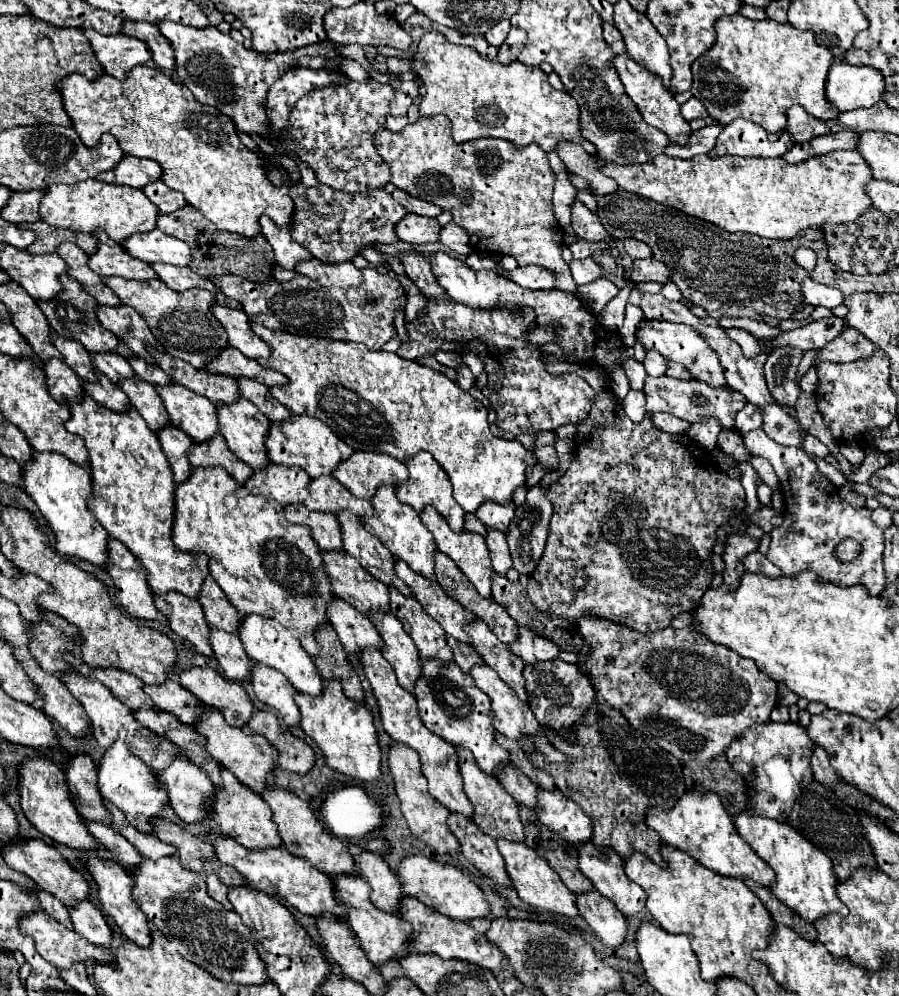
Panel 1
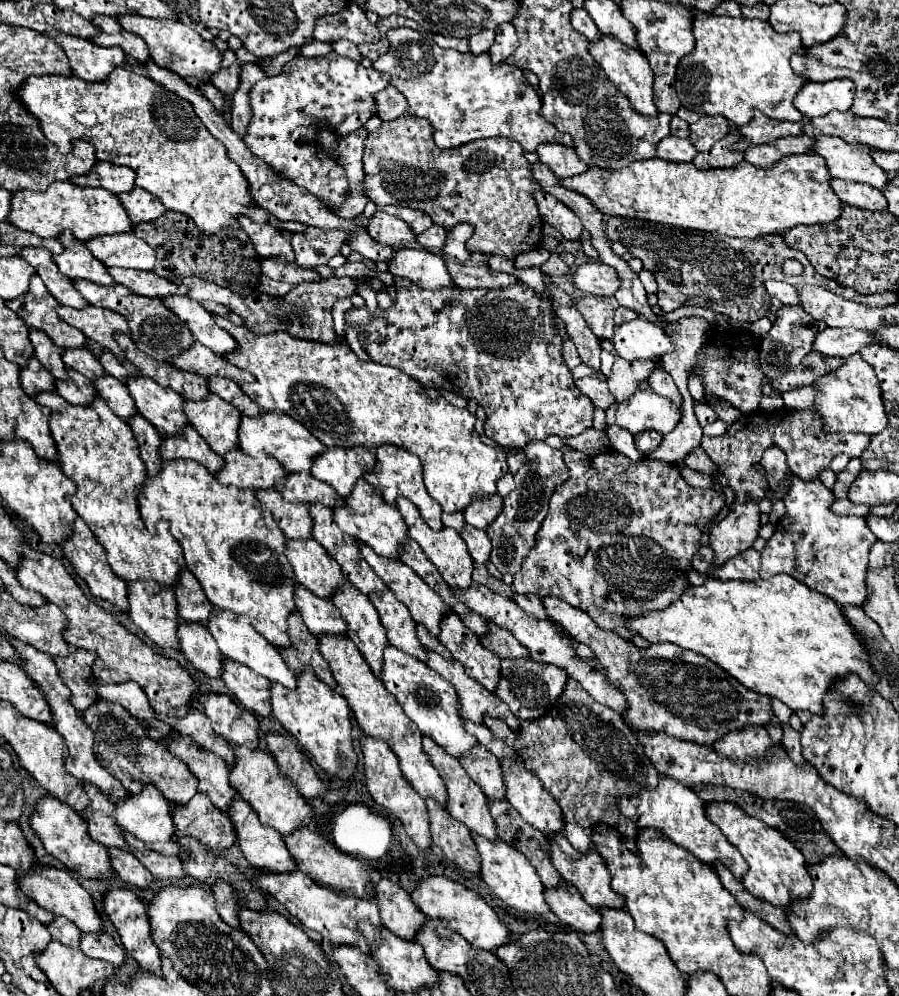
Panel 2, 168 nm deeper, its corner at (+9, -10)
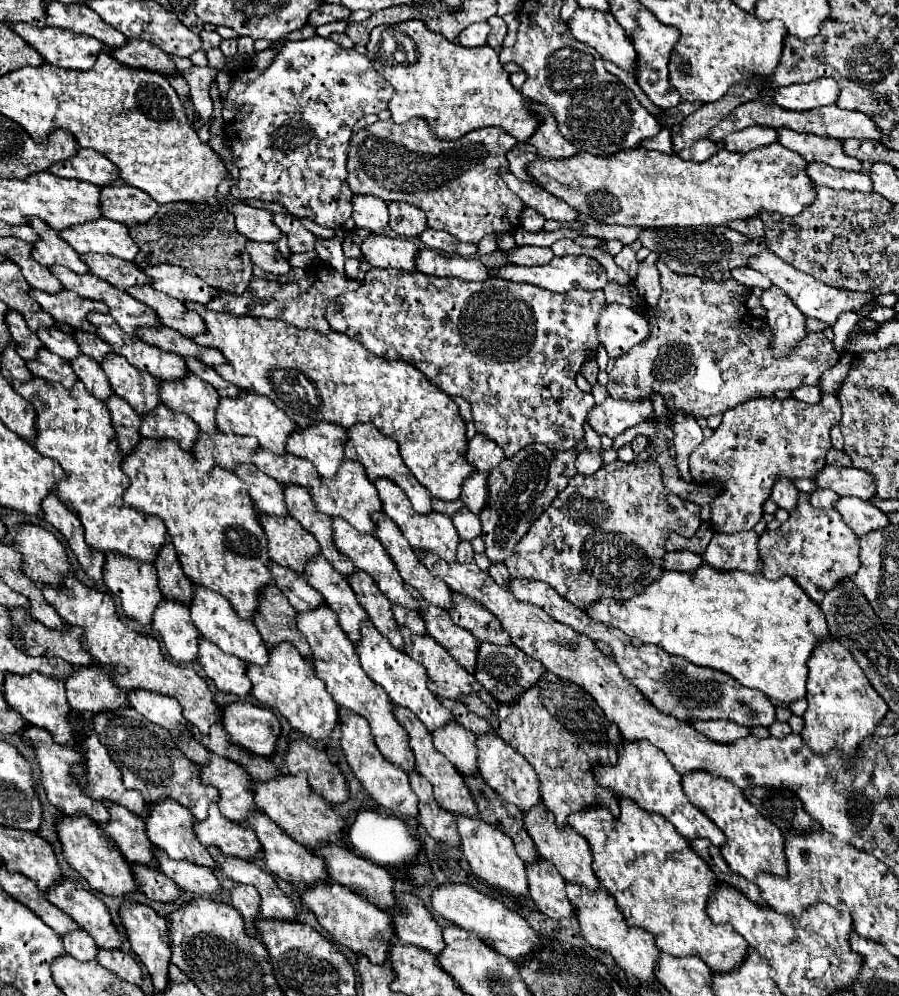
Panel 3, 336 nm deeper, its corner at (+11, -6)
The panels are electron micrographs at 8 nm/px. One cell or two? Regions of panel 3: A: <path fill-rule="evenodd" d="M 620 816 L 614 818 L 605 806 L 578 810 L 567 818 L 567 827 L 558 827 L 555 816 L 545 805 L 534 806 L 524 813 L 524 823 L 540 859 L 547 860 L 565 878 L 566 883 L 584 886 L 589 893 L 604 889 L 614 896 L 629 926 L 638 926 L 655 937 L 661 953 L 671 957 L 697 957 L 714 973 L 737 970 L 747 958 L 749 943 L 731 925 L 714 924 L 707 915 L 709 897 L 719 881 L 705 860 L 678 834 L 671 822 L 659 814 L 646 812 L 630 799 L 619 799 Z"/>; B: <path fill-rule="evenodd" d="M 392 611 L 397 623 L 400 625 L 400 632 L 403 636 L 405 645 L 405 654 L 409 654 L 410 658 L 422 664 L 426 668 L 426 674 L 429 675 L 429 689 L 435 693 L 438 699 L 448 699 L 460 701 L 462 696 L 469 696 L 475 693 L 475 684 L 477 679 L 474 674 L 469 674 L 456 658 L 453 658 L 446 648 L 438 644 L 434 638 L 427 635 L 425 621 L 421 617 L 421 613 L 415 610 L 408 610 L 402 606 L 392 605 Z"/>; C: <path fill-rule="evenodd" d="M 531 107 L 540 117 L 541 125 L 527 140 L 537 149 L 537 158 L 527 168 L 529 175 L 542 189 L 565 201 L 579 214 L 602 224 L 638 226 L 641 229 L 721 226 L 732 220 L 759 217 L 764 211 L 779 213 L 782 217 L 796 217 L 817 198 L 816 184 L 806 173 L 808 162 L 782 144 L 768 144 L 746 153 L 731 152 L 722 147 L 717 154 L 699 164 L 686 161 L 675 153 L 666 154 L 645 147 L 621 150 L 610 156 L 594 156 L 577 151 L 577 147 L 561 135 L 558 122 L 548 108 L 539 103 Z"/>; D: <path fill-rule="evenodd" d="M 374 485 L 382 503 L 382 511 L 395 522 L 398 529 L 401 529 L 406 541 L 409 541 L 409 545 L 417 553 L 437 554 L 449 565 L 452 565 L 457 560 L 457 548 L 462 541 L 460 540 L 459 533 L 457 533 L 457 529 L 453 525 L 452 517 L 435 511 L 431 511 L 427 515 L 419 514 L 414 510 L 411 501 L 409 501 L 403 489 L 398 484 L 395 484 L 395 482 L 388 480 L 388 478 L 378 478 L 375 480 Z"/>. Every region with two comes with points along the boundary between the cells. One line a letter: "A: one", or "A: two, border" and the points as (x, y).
A: two, border (567, 825), (570, 825), (585, 838), (592, 853), (591, 866), (594, 875), (603, 887)
B: two, border (400, 625), (405, 626), (411, 632), (426, 635)
C: two, border (578, 153), (564, 159), (537, 157)
D: one

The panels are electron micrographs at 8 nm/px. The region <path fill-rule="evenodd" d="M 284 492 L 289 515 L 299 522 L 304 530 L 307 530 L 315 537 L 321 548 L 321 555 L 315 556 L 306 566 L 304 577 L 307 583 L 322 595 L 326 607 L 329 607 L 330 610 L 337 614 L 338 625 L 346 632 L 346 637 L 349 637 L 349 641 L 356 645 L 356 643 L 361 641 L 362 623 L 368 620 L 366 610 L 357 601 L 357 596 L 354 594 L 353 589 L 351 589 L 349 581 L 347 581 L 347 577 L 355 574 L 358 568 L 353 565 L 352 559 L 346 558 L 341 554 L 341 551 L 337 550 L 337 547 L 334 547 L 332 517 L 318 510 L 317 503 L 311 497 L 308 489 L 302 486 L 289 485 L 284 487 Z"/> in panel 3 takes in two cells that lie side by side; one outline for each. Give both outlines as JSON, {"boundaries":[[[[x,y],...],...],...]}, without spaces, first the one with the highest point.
{"boundaries":[[[[289,485],[284,487],[284,492],[289,515],[315,537],[320,545],[321,555],[329,565],[344,577],[355,574],[358,568],[353,565],[352,559],[346,558],[341,551],[337,550],[337,547],[334,547],[332,517],[318,510],[317,503],[308,489]]],[[[315,556],[306,566],[307,583],[324,598],[326,607],[338,616],[338,625],[354,645],[361,641],[361,626],[368,620],[363,606],[347,581],[347,577],[333,569],[324,556]]]]}

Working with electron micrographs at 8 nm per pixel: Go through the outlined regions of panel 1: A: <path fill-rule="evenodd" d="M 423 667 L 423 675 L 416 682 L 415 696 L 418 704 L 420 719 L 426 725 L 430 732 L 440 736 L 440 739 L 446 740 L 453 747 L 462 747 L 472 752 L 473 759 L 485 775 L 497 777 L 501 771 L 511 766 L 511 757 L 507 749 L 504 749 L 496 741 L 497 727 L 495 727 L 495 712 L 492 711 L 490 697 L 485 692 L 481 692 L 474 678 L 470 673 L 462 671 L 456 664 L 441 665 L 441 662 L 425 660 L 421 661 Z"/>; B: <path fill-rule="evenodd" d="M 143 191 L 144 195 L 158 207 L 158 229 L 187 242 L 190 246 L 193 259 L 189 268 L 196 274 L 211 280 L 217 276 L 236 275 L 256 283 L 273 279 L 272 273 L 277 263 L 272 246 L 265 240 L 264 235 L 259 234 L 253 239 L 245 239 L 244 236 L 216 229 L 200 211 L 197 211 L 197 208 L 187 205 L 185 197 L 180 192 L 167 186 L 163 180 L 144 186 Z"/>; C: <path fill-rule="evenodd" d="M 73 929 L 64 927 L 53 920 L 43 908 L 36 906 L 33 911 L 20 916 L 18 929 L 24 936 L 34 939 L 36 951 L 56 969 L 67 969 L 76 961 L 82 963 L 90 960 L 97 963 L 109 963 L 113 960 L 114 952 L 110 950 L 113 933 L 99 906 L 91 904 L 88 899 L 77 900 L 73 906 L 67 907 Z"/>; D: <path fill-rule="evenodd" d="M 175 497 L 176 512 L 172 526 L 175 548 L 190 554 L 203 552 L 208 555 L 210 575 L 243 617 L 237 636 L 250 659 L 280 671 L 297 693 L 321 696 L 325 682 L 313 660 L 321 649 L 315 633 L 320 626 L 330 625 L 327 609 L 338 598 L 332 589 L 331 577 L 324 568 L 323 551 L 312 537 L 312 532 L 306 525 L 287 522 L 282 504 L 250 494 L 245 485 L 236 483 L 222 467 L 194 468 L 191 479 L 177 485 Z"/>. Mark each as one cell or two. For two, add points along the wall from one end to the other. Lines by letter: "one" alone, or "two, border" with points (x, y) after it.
A: one
B: two, border (187, 205), (173, 211), (159, 215)
C: two, border (72, 929), (93, 943), (109, 947)
D: two, border (243, 617), (247, 613), (256, 613), (267, 618), (276, 619), (291, 633), (312, 659)

